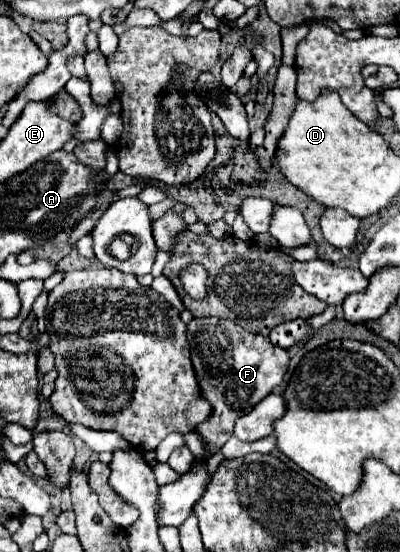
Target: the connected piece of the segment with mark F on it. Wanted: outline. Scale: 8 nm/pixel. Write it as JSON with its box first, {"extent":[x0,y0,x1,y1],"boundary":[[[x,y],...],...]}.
{"extent":[188,317,290,455],"boundary":[[[194,317],[188,323],[188,345],[200,395],[212,407],[210,419],[198,423],[196,433],[202,435],[208,455],[214,455],[232,437],[234,421],[252,411],[258,401],[262,401],[276,385],[282,383],[290,357],[286,349],[272,345],[268,337],[248,333],[234,321],[218,317]]]}

